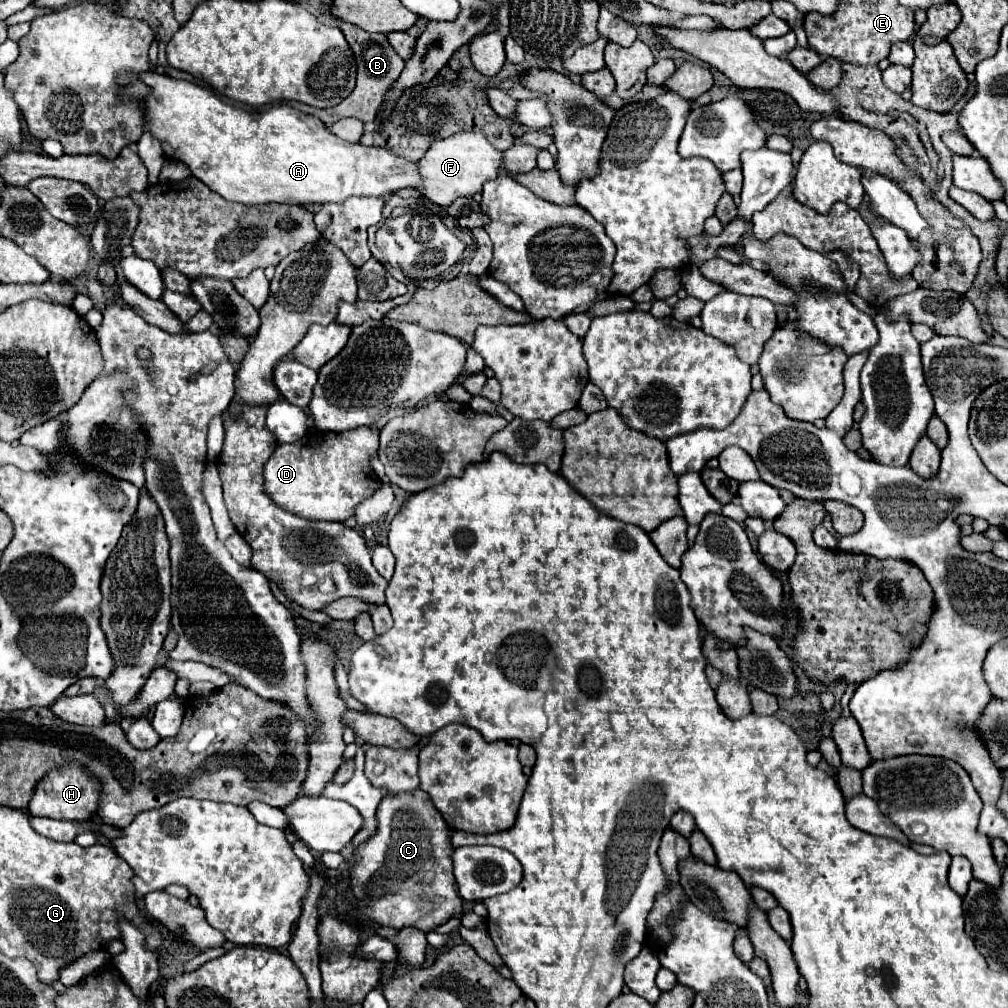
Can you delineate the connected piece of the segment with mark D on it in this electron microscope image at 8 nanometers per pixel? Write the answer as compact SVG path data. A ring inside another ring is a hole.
M359 427L341 433L328 432L327 437L319 434L305 436L305 441L295 441L291 444L279 444L263 467L265 477L265 493L281 507L293 515L311 521L345 521L353 515L353 507L369 497L377 489L377 475L369 465L369 457L377 453L379 447L379 433L371 427Z

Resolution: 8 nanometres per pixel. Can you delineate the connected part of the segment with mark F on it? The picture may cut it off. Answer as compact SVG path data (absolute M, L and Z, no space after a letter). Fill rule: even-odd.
M483 129L455 133L447 139L435 141L431 149L425 153L425 157L419 159L419 169L423 175L423 189L419 191L433 203L449 207L459 197L473 197L475 193L481 193L483 183L495 179L501 167L503 153L487 141Z

